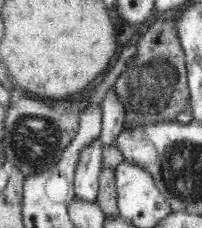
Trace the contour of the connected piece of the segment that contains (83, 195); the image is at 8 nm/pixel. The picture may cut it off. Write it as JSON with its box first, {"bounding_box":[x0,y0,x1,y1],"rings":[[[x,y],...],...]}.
{"bounding_box":[74,139,105,201],"rings":[[[100,139],[82,148],[74,174],[75,197],[81,201],[95,201],[99,190],[99,175],[105,168],[105,148]]]}

